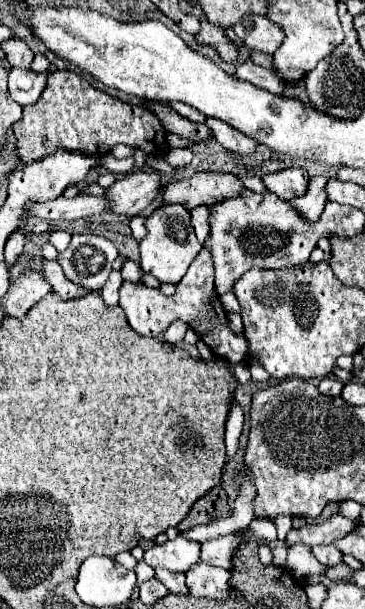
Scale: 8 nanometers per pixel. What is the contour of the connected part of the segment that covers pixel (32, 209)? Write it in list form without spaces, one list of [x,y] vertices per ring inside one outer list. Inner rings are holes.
[[[61,195],[55,201],[29,203],[27,209],[31,215],[47,221],[75,221],[97,213],[107,213],[107,195],[77,195],[73,199]]]

